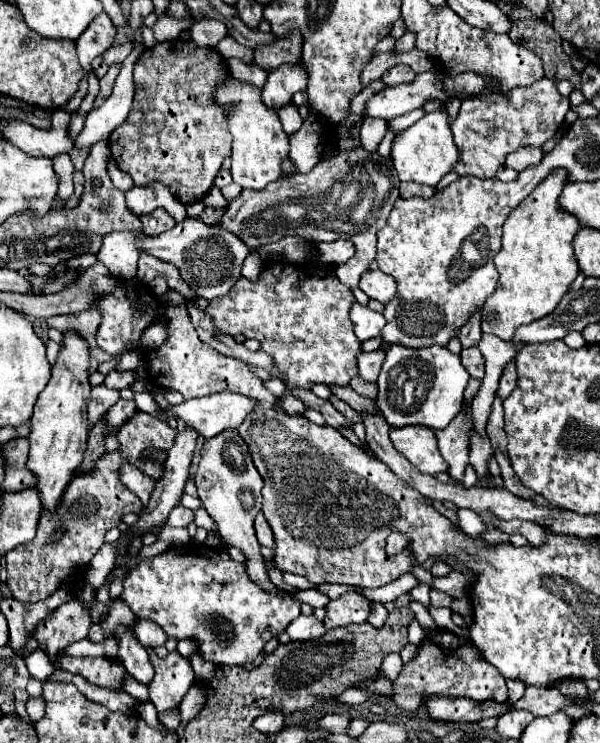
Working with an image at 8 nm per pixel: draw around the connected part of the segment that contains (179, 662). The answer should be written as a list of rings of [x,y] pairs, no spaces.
[[[147,648],[147,652],[151,654],[151,662],[155,666],[155,678],[149,684],[151,702],[159,714],[179,710],[187,690],[195,682],[189,660],[179,652],[171,652],[167,658],[157,658],[151,648]]]

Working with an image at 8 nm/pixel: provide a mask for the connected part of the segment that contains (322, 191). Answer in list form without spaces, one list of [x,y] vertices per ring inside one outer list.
[[[361,144],[351,150],[341,150],[337,156],[319,160],[319,164],[309,174],[295,174],[291,178],[283,176],[277,182],[265,186],[263,190],[241,190],[241,194],[229,202],[223,218],[215,224],[233,232],[241,238],[249,248],[263,248],[271,242],[279,242],[285,236],[301,236],[305,240],[317,242],[331,242],[339,238],[347,238],[355,244],[357,252],[347,262],[335,268],[337,278],[345,282],[349,288],[357,288],[361,274],[369,270],[369,264],[375,260],[375,246],[377,246],[377,232],[385,226],[389,212],[393,210],[395,200],[399,198],[399,178],[393,168],[391,156],[383,158],[377,150],[367,152]]]

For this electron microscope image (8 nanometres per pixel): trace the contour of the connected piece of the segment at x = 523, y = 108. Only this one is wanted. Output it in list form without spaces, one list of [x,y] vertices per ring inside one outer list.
[[[513,88],[507,94],[465,98],[457,118],[451,124],[455,144],[461,154],[461,162],[457,164],[455,172],[459,176],[495,178],[509,152],[517,150],[519,146],[543,146],[547,140],[551,140],[565,120],[567,110],[569,100],[519,98],[519,88]]]

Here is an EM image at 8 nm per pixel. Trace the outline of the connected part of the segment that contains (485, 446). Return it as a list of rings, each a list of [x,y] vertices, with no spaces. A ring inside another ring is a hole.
[[[471,434],[471,456],[469,456],[469,462],[471,462],[473,468],[477,470],[479,480],[489,474],[489,470],[487,470],[487,460],[489,460],[491,456],[493,456],[493,450],[491,450],[489,438],[481,438],[481,436],[477,436],[477,434]]]

